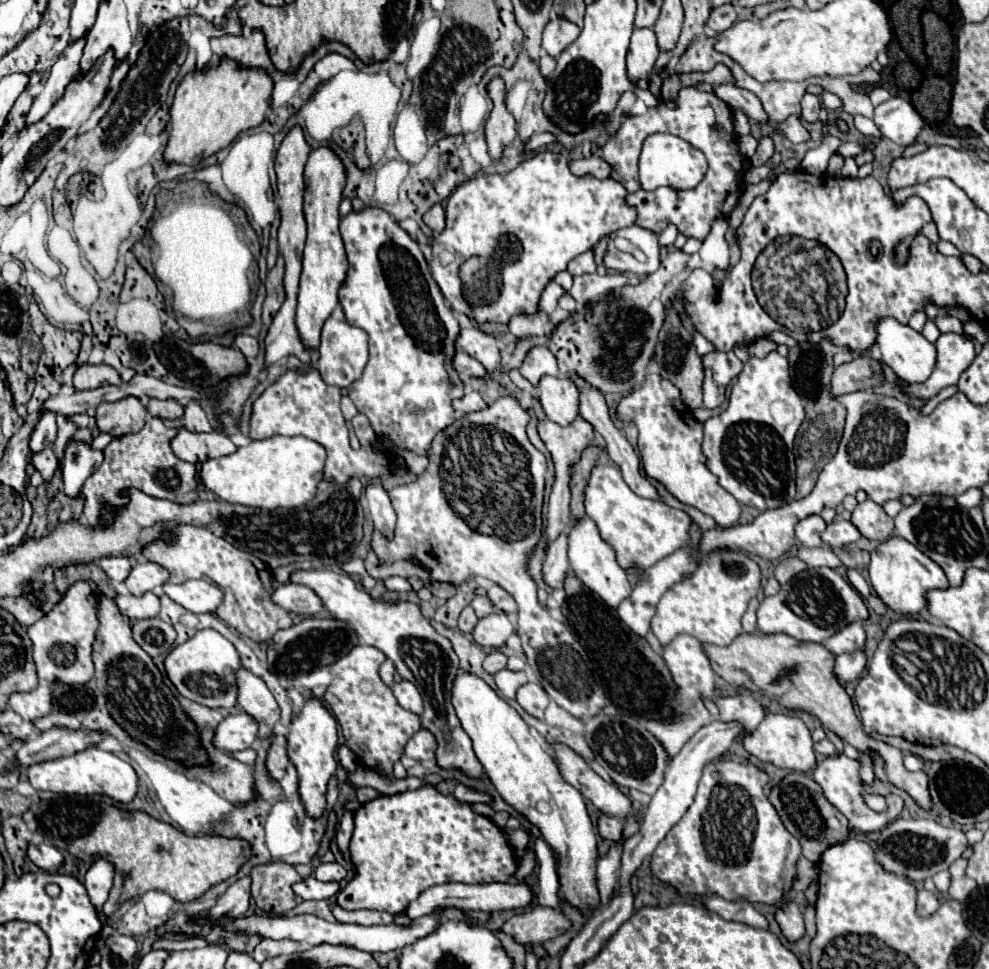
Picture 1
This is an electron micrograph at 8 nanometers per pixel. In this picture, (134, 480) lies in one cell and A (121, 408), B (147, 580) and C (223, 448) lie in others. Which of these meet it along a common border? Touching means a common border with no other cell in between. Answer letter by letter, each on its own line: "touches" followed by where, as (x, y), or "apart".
A: touches (137, 431)
B: apart
C: touches (176, 455)

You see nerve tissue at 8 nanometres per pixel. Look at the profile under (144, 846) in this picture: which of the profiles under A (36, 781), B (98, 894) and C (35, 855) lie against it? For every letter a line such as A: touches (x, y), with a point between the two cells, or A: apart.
A: touches (75, 794)
B: touches (112, 884)
C: touches (53, 845)

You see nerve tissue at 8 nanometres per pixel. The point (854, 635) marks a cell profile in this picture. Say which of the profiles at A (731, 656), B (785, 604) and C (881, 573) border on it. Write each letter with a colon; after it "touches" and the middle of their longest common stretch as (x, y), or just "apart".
A: touches (828, 648)
B: touches (841, 629)
C: apart

